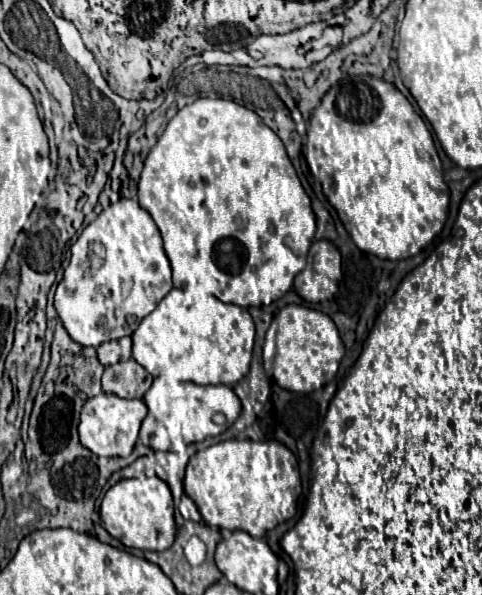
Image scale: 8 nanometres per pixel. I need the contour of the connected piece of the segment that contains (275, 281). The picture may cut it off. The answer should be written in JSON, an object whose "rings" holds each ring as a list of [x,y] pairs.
{"rings":[[[199,98],[193,104],[181,108],[171,118],[165,132],[161,134],[161,138],[151,148],[147,160],[144,161],[141,180],[138,182],[137,196],[141,208],[151,214],[157,228],[161,230],[164,250],[167,252],[167,258],[169,258],[171,268],[173,268],[173,286],[175,288],[181,288],[181,290],[189,290],[189,288],[197,290],[199,288],[199,290],[219,298],[221,302],[237,304],[243,308],[251,308],[251,306],[259,308],[259,306],[269,306],[271,302],[283,298],[287,294],[287,290],[293,286],[293,278],[301,272],[301,268],[305,268],[307,250],[309,250],[313,234],[315,234],[315,214],[311,210],[311,200],[305,194],[279,136],[269,126],[265,126],[253,110],[247,110],[245,106],[235,104],[233,100]]]}

